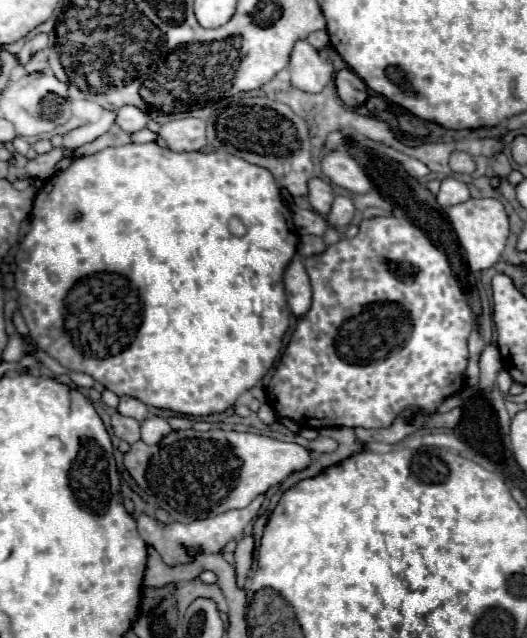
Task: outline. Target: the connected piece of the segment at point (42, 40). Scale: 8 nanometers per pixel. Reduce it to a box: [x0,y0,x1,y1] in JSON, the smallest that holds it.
[20,34,48,64]

